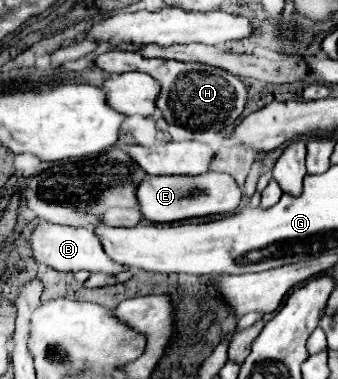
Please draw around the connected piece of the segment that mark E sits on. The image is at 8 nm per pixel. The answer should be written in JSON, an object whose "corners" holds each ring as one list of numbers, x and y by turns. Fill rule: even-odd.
{"corners":[[204,172,198,176,146,176,136,188,136,200,142,218,156,224,234,212,240,204,240,198,242,190,232,176,218,172]]}

